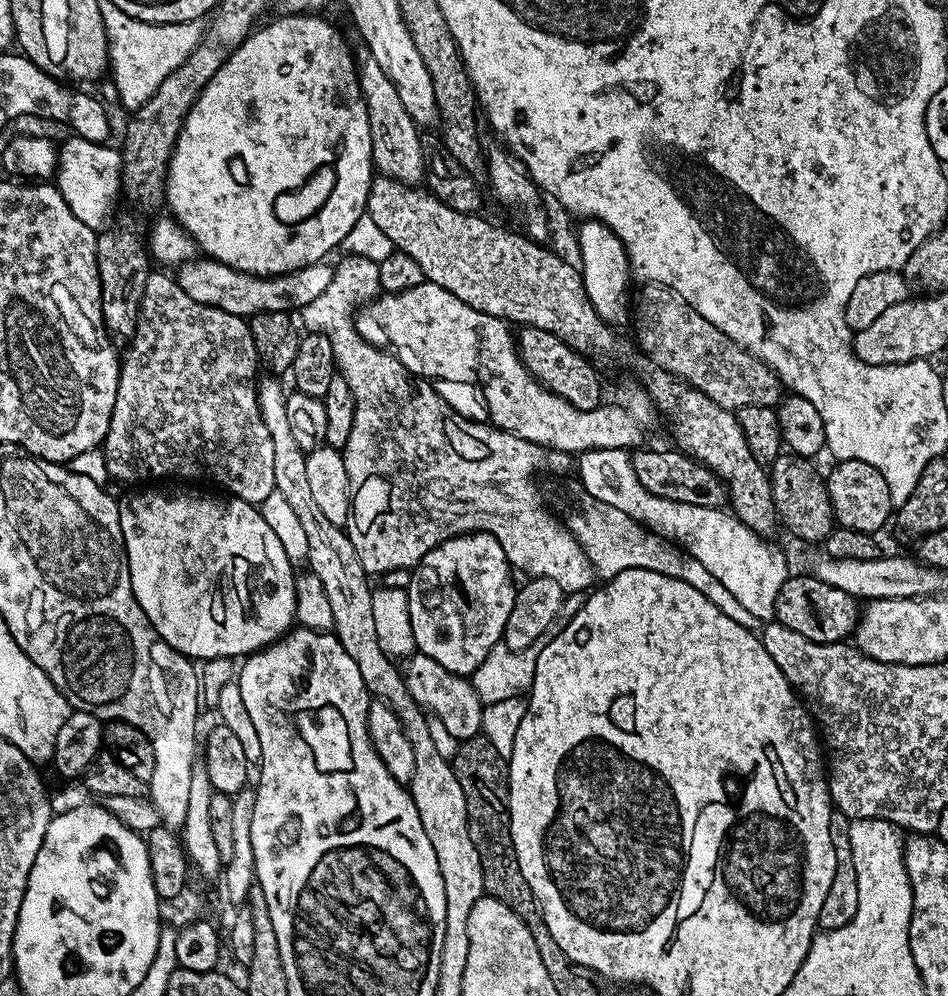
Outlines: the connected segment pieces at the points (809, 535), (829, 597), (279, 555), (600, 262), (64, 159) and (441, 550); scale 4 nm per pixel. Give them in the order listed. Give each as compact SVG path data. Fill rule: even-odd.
M782 454L770 465L772 497L776 507L777 521L792 536L805 540L808 544L819 545L832 533L834 517L825 477L806 456Z
M792 574L786 582L782 582L782 590L778 590L775 623L794 630L794 634L802 634L802 638L810 642L839 644L847 641L855 633L856 621L860 619L861 611L857 597L846 594L846 590L830 586L814 574Z
M152 486L141 487L144 488L141 492L132 492L125 500L119 501L120 525L122 526L124 549L128 555L128 569L134 598L146 614L152 629L170 647L196 662L216 660L219 656L247 658L258 649L266 647L267 644L273 644L293 627L296 618L297 573L294 571L290 558L286 558L286 550L282 550L282 542L278 542L278 537L274 535L274 530L270 530L266 518L262 518L257 505L234 495L203 496L200 492L163 492L160 488L148 487Z
M585 219L576 236L576 244L580 247L578 267L584 281L584 289L588 295L590 306L606 323L613 326L629 323L630 320L630 292L628 296L628 280L630 269L628 255L624 244L607 228L601 220Z
M75 134L69 135L69 137L69 140L64 145L61 143L58 148L54 177L56 189L60 191L62 198L66 198L66 206L70 206L70 210L73 212L74 218L78 218L78 222L86 222L86 226L90 226L93 230L103 229L109 223L109 221L107 222L108 215L111 214L116 199L121 199L122 196L119 151L115 147L112 149L111 143L108 142L95 144L92 140Z
M468 532L464 536L455 536L439 544L430 554L420 559L419 564L411 569L412 581L406 584L408 601L410 602L410 626L414 626L414 642L416 652L426 654L438 662L438 666L446 666L459 676L471 677L472 672L482 666L494 645L503 641L506 622L510 618L510 610L514 610L514 598L517 585L512 584L514 569L508 563L506 550L488 532Z

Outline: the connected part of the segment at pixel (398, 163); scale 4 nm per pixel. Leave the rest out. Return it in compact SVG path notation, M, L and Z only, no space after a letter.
M363 42L355 45L354 59L360 93L366 102L366 114L370 118L370 146L375 171L403 184L419 185L424 180L426 159L426 147L420 141L421 129L410 118L410 114L406 114L406 108L398 99L398 90L390 82L390 78L386 78L382 66L378 66L374 54L370 54Z

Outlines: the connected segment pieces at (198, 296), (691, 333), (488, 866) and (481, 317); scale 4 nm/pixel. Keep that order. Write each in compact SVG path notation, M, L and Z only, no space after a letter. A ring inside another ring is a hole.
M197 258L179 265L175 269L174 279L178 282L178 286L182 286L182 290L186 290L186 294L190 294L190 298L194 298L194 302L202 302L202 306L214 306L218 310L226 310L226 314L251 318L263 312L292 314L295 313L295 308L307 309L315 305L321 299L319 296L328 292L332 281L332 270L331 263L321 262L302 266L281 276L255 276L234 270L217 260Z
M644 284L641 289L634 296L636 340L651 363L729 410L755 404L779 405L782 399L780 377L758 357L722 334L718 326L710 326L710 322L674 290L661 284Z
M483 734L459 741L455 747L456 757L453 755L450 763L454 778L458 778L458 786L462 786L462 794L466 794L470 842L474 842L474 850L478 850L480 855L484 891L495 900L501 900L507 908L514 910L514 914L518 914L518 918L522 918L536 944L536 952L542 954L542 962L546 962L546 970L553 974L564 972L570 968L569 961L546 926L540 905L536 903L536 895L530 890L530 882L522 878L522 866L518 866L514 842L508 829L508 808L500 808L500 800L508 800L507 759L498 754L498 750Z
M425 282L414 286L414 290L380 294L369 300L372 301L360 313L355 313L357 334L369 344L391 346L395 355L408 367L408 371L417 378L449 380L452 384L473 384L488 407L487 419L492 427L514 434L526 442L540 444L553 452L569 454L589 452L595 448L632 450L641 443L642 426L625 408L601 406L594 410L578 410L578 406L554 394L528 371L528 367L520 359L518 344L514 339L514 332L511 332L513 329L505 321L490 314L482 314L482 310L474 310L474 306L466 306L466 302L462 302L462 298L454 298L450 290L442 290L442 286Z

